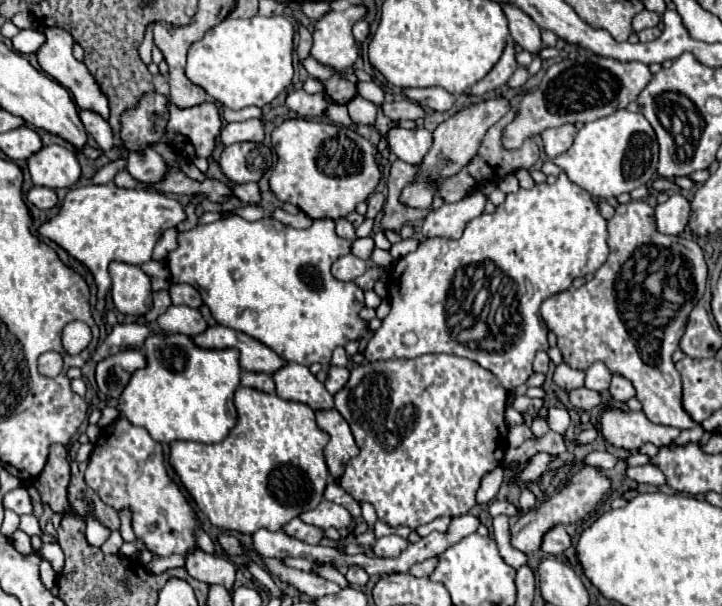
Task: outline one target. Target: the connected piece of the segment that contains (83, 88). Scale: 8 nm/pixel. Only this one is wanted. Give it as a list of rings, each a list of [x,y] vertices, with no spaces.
[[[44,28],[44,36],[46,36],[46,42],[36,50],[36,60],[38,60],[40,70],[46,72],[48,76],[52,76],[56,82],[60,82],[66,90],[70,90],[74,94],[78,108],[92,110],[92,112],[100,114],[102,118],[108,118],[108,114],[110,114],[108,112],[108,98],[98,88],[96,80],[92,78],[88,68],[72,56],[72,50],[70,50],[70,38],[72,36],[62,28]]]

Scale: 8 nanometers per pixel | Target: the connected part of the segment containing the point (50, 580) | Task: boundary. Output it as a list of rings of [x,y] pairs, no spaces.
[[[44,564],[42,568],[40,568],[42,572],[40,572],[40,578],[42,578],[42,584],[48,588],[48,590],[54,590],[54,586],[56,586],[56,572],[52,572],[52,566],[48,564]]]

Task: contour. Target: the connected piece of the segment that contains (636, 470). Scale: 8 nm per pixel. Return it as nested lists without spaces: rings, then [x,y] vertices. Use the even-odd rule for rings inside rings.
[[[630,466],[628,468],[628,478],[638,482],[638,484],[650,484],[650,486],[664,486],[666,478],[656,466]]]

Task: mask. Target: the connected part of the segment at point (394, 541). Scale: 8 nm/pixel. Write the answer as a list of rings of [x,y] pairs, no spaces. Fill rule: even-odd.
[[[394,534],[382,536],[382,538],[378,538],[378,542],[372,548],[380,558],[396,558],[400,552],[404,552],[408,548],[408,540],[394,536]]]

